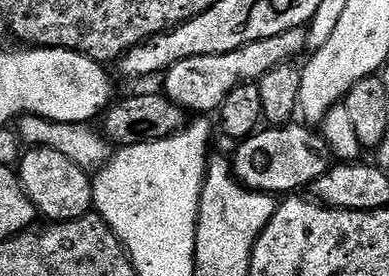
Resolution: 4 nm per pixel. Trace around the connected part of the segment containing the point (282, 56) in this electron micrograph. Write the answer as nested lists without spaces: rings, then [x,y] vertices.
[[[291,28],[279,36],[271,36],[267,40],[255,40],[243,48],[235,48],[235,52],[223,52],[215,56],[191,56],[187,60],[179,60],[170,70],[165,71],[163,93],[177,106],[186,112],[193,110],[197,114],[209,114],[220,111],[223,100],[235,92],[237,86],[257,84],[276,66],[292,63],[301,53],[306,53],[306,31],[302,28]]]

